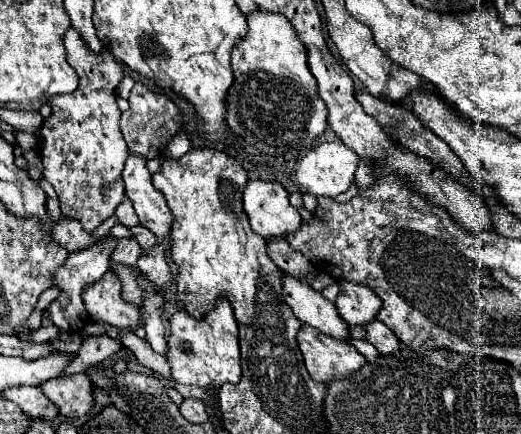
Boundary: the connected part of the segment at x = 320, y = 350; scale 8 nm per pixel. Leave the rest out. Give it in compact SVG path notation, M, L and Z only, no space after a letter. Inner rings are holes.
M302 325L298 331L298 347L310 377L320 383L348 377L366 361L364 355L352 349L352 345L324 335L310 325Z

